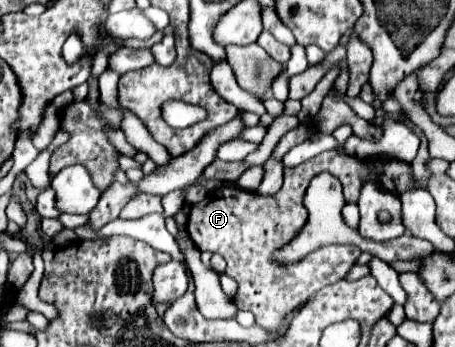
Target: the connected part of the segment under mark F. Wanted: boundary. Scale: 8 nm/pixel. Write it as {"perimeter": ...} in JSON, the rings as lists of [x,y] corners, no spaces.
{"perimeter":[[[327,151],[315,155],[313,159],[297,167],[285,167],[283,187],[275,195],[259,195],[253,191],[237,189],[233,185],[223,185],[211,189],[201,203],[191,207],[187,221],[189,237],[199,247],[199,251],[209,249],[225,259],[227,263],[225,273],[239,283],[239,291],[233,303],[237,305],[237,309],[251,311],[255,315],[257,325],[263,327],[265,331],[277,331],[285,321],[285,317],[291,311],[299,309],[303,303],[307,303],[321,287],[343,279],[361,253],[357,247],[351,245],[329,245],[317,249],[315,253],[307,255],[303,261],[295,265],[289,265],[287,269],[279,269],[279,265],[271,261],[273,249],[279,249],[279,245],[291,241],[291,237],[295,237],[295,233],[299,233],[299,229],[305,225],[307,209],[303,207],[303,195],[309,181],[319,171],[333,173],[341,181],[343,193],[347,193],[347,201],[351,203],[357,203],[363,181],[365,183],[373,181],[373,171],[375,183],[397,197],[417,189],[411,165],[407,163],[401,163],[397,159],[363,161],[355,155],[337,155],[333,151]]]}

